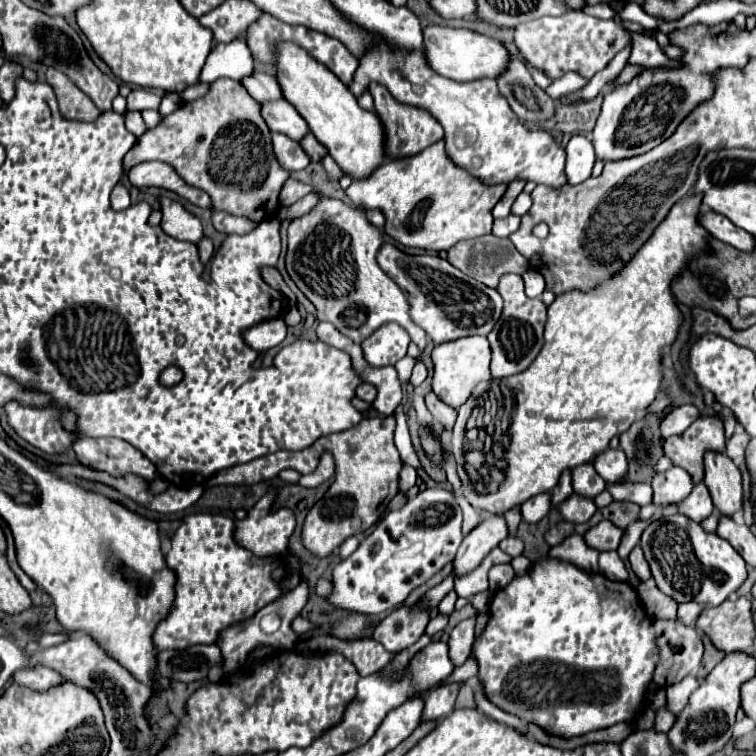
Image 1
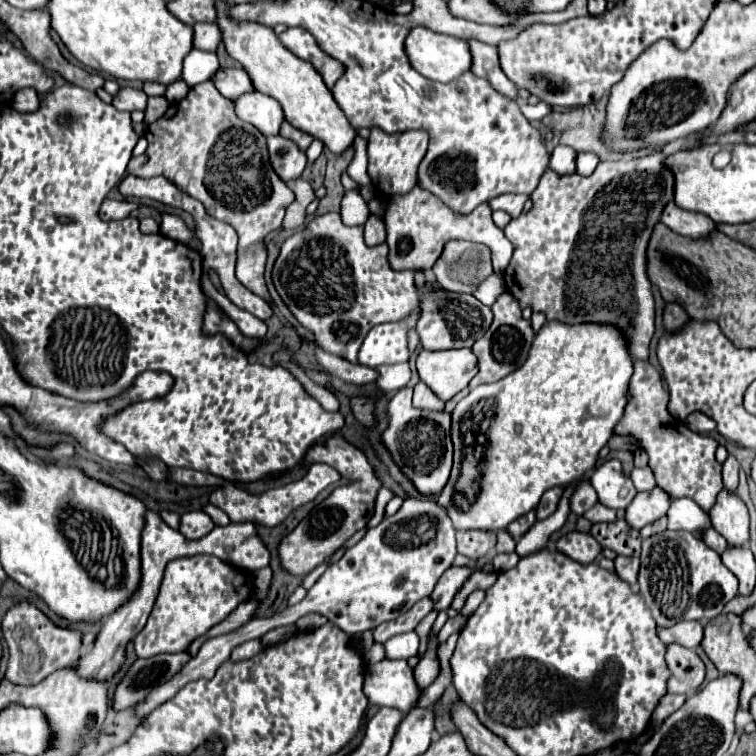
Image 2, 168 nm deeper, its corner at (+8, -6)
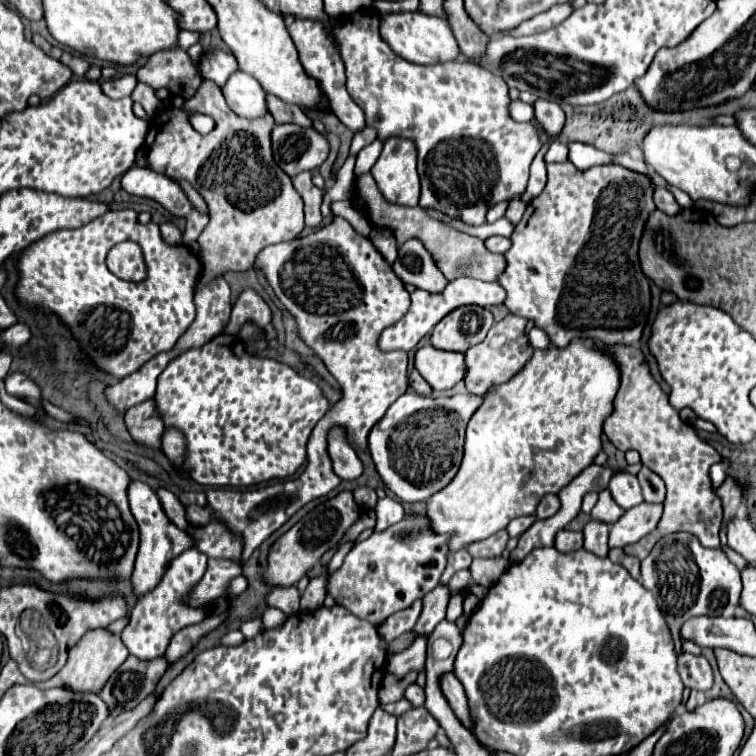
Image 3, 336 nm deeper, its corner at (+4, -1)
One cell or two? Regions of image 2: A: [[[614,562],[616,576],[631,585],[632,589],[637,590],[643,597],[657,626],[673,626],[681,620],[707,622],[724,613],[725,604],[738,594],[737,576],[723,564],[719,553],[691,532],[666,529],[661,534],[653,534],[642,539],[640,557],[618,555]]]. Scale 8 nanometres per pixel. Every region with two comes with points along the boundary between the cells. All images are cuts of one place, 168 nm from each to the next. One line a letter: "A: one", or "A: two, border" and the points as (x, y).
A: two, border (640, 557), (637, 573), (637, 589)

